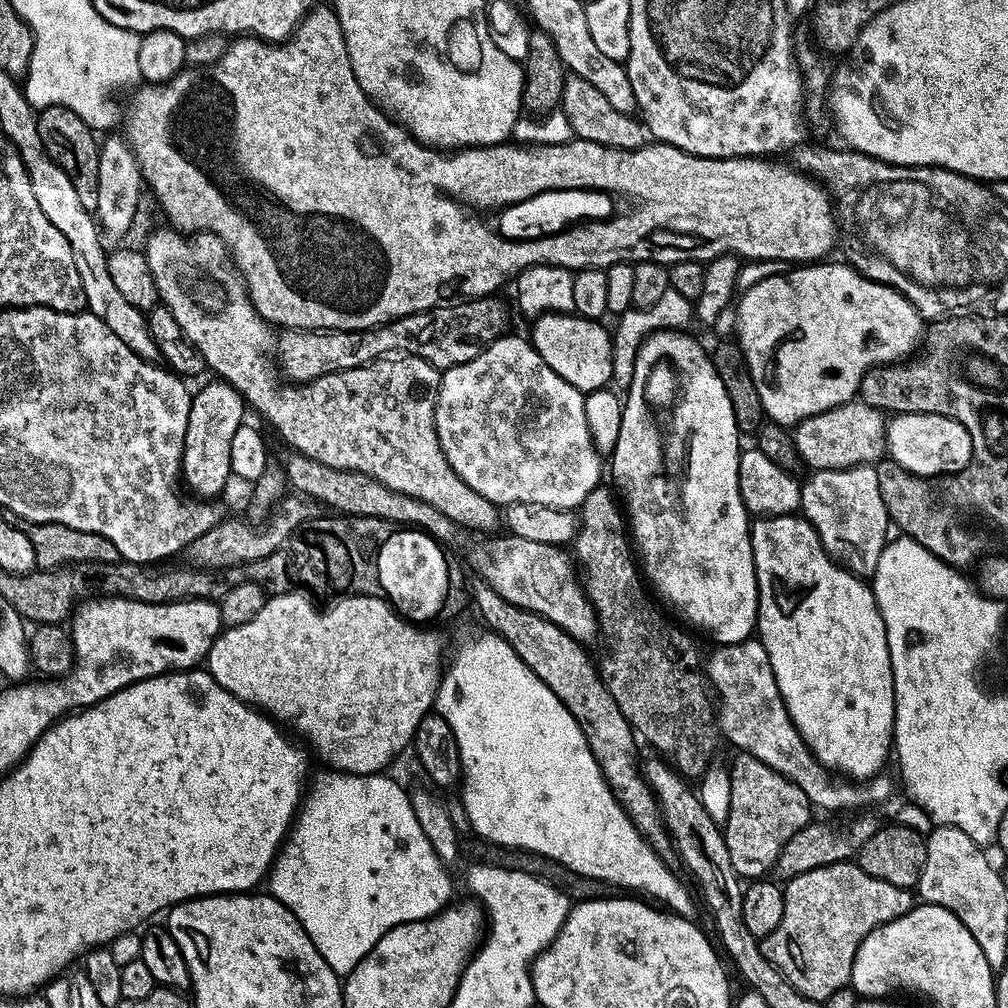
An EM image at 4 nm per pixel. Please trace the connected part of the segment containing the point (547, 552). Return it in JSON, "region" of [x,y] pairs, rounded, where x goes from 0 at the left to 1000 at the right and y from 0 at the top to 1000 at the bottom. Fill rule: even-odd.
{"region":[[[507,530],[501,531],[501,536],[492,536],[496,534],[488,534],[485,540],[476,540],[472,545],[468,548],[468,563],[470,566],[476,570],[475,574],[479,576],[479,578],[483,579],[485,582],[489,583],[498,593],[502,595],[502,597],[506,597],[510,601],[514,601],[518,605],[522,605],[523,607],[529,607],[532,611],[537,611],[540,615],[545,615],[547,619],[553,619],[562,628],[563,631],[567,632],[568,635],[571,636],[572,639],[579,641],[582,640],[582,635],[587,635],[592,630],[593,632],[596,630],[597,624],[595,621],[594,614],[591,609],[590,603],[587,601],[587,597],[584,591],[584,588],[581,586],[580,580],[577,578],[576,572],[575,575],[571,572],[571,565],[573,560],[570,555],[566,551],[563,552],[561,545],[559,543],[553,542],[551,540],[539,540],[538,538],[526,538],[522,534],[514,534],[513,532],[509,532]]]}

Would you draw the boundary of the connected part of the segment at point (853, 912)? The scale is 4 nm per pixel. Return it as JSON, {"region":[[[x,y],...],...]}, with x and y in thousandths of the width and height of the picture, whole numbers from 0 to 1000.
{"region":[[[852,856],[824,857],[807,865],[796,867],[796,871],[781,874],[778,881],[780,891],[780,907],[776,910],[776,919],[768,923],[756,935],[760,950],[779,968],[796,987],[805,992],[820,994],[845,974],[847,954],[851,950],[851,942],[869,921],[879,919],[899,907],[907,900],[906,886],[900,881],[883,879],[883,875],[875,875],[875,871],[863,871]]]}

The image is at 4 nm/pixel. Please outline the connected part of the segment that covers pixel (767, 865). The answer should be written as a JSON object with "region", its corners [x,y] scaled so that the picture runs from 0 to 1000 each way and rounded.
{"region":[[[741,748],[731,751],[730,759],[724,762],[726,791],[718,834],[730,868],[742,875],[753,875],[769,862],[780,837],[807,816],[808,799],[792,779],[764,764],[752,752]]]}

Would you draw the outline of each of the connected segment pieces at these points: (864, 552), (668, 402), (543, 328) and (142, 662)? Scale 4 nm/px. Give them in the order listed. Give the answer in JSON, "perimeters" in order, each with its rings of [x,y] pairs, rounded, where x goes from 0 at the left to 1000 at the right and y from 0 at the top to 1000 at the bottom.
{"perimeters":[[[[854,462],[851,464],[839,464],[837,466],[823,466],[822,468],[806,468],[803,473],[803,476],[801,477],[799,475],[796,480],[796,498],[794,499],[794,503],[796,505],[797,515],[805,518],[808,522],[808,526],[812,530],[812,534],[817,539],[817,545],[834,563],[839,563],[841,566],[854,573],[868,572],[869,566],[871,565],[871,558],[875,558],[877,545],[880,544],[883,539],[883,531],[881,532],[883,517],[881,507],[879,506],[879,498],[875,498],[875,482],[871,478],[869,464],[865,462]]],[[[653,328],[648,330],[640,340],[636,343],[635,349],[632,351],[631,366],[629,367],[628,385],[625,387],[623,396],[618,398],[619,414],[617,415],[617,431],[613,431],[613,442],[609,446],[609,450],[605,454],[605,460],[607,460],[607,472],[611,475],[611,480],[615,483],[614,491],[619,491],[618,499],[621,501],[621,512],[625,517],[625,532],[629,537],[630,547],[633,549],[634,555],[637,557],[637,567],[641,572],[642,578],[648,579],[651,582],[651,587],[664,599],[667,603],[672,603],[685,618],[690,623],[695,623],[704,634],[707,635],[707,640],[717,641],[720,639],[739,639],[740,636],[747,634],[748,628],[751,626],[754,617],[754,582],[752,581],[752,573],[750,572],[750,559],[748,558],[748,546],[746,545],[746,521],[747,517],[744,515],[744,509],[740,501],[738,501],[738,495],[736,494],[736,486],[734,485],[734,450],[736,447],[736,441],[734,441],[734,436],[736,436],[736,430],[732,419],[730,418],[730,412],[728,411],[728,403],[724,403],[724,391],[720,387],[720,383],[716,383],[716,375],[712,375],[712,367],[708,363],[705,352],[690,337],[686,337],[685,334],[679,333],[678,328]]],[[[540,312],[531,318],[526,332],[526,340],[534,347],[538,359],[554,371],[565,383],[580,391],[594,391],[604,384],[609,371],[609,355],[607,353],[608,330],[598,325],[599,321],[590,317],[580,317],[572,312]]],[[[118,593],[84,594],[69,619],[71,636],[75,639],[75,659],[63,673],[39,676],[42,686],[52,687],[48,690],[51,713],[59,716],[76,704],[92,702],[130,679],[197,664],[222,622],[218,600],[209,595],[142,599]]]]}

